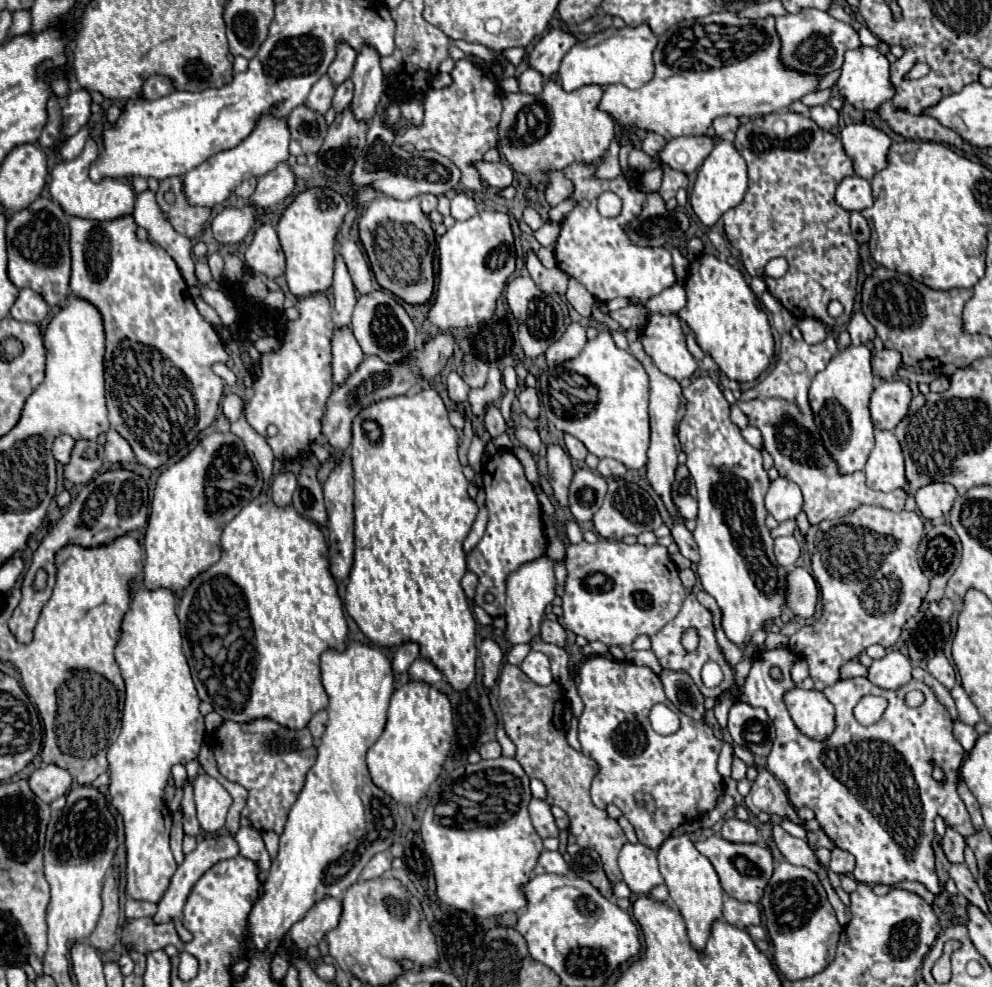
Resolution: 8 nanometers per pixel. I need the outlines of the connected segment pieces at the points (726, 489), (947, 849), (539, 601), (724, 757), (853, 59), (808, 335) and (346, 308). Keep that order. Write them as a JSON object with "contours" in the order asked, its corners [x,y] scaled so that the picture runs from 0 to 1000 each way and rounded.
{"contours":[[[[700,382],[694,392],[688,394],[692,404],[692,420],[683,433],[683,445],[688,457],[692,459],[692,473],[704,495],[704,530],[700,538],[700,546],[706,556],[704,568],[704,585],[712,601],[716,601],[726,617],[728,617],[728,635],[736,649],[752,653],[752,666],[760,666],[764,656],[756,653],[756,643],[764,637],[770,637],[770,629],[774,625],[786,625],[790,619],[790,591],[792,576],[786,574],[780,566],[780,548],[776,544],[776,536],[770,532],[774,522],[770,514],[770,502],[774,497],[776,485],[768,473],[768,461],[764,455],[754,451],[746,441],[746,435],[736,427],[736,410],[730,404],[726,392],[714,382]]],[[[955,837],[954,844],[950,849],[950,859],[956,872],[958,874],[972,874],[972,858],[974,858],[972,848],[966,842]]],[[[546,562],[544,566],[524,572],[516,583],[512,583],[510,587],[510,629],[512,629],[510,647],[514,651],[518,653],[532,651],[544,639],[548,617],[560,605],[559,594],[558,568],[552,562]]],[[[728,751],[728,761],[726,761],[726,769],[724,769],[724,781],[728,787],[736,785],[736,775],[738,775],[738,755]]],[[[865,48],[859,52],[853,52],[853,60],[849,66],[849,74],[843,82],[845,94],[863,110],[875,110],[885,112],[893,102],[901,98],[901,88],[897,82],[897,64],[895,60],[879,48]]],[[[806,323],[806,325],[804,325],[804,331],[806,331],[813,348],[823,350],[823,348],[829,348],[829,345],[833,343],[833,333],[831,333],[831,329],[829,329],[827,325],[823,325],[823,323]]],[[[339,260],[339,271],[337,271],[337,315],[335,315],[335,323],[337,323],[337,331],[345,333],[345,331],[353,331],[353,323],[355,323],[355,315],[359,309],[359,297],[357,297],[357,289],[355,283],[349,275],[349,268],[345,264],[345,260]]]]}

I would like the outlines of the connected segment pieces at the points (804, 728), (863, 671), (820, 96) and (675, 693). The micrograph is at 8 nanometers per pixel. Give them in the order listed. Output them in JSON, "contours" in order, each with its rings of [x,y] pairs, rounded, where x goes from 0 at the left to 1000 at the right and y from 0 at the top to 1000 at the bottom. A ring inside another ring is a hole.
{"contours":[[[[800,696],[790,704],[790,712],[802,737],[817,749],[831,751],[841,743],[841,714],[831,702]]],[[[859,668],[859,670],[855,670],[853,674],[849,674],[847,684],[849,684],[849,688],[857,688],[857,686],[873,686],[873,684],[875,684],[875,678],[873,678],[865,668]]],[[[833,90],[833,92],[815,94],[815,96],[810,96],[810,100],[806,100],[806,102],[808,102],[810,106],[815,106],[815,108],[823,108],[823,106],[831,106],[835,100],[837,100],[837,92]]],[[[669,678],[665,682],[665,690],[669,694],[671,706],[692,724],[704,728],[712,722],[710,718],[710,704],[704,700],[702,692],[696,688],[696,684],[685,680],[673,680]]]]}

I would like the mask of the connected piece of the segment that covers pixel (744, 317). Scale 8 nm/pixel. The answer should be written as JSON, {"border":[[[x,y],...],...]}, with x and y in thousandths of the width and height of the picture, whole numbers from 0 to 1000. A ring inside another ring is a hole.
{"border":[[[720,258],[704,260],[696,266],[692,301],[694,309],[683,317],[683,321],[698,333],[706,354],[722,366],[734,384],[752,388],[760,386],[768,376],[774,374],[780,362],[776,327],[744,273],[722,262]]]}

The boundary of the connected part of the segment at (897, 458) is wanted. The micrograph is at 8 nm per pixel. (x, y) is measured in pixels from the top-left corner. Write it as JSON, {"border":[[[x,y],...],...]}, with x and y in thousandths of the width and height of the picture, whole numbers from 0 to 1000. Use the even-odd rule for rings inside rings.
{"border":[[[883,437],[883,451],[873,467],[873,489],[881,497],[901,497],[911,493],[911,463],[899,437]]]}

